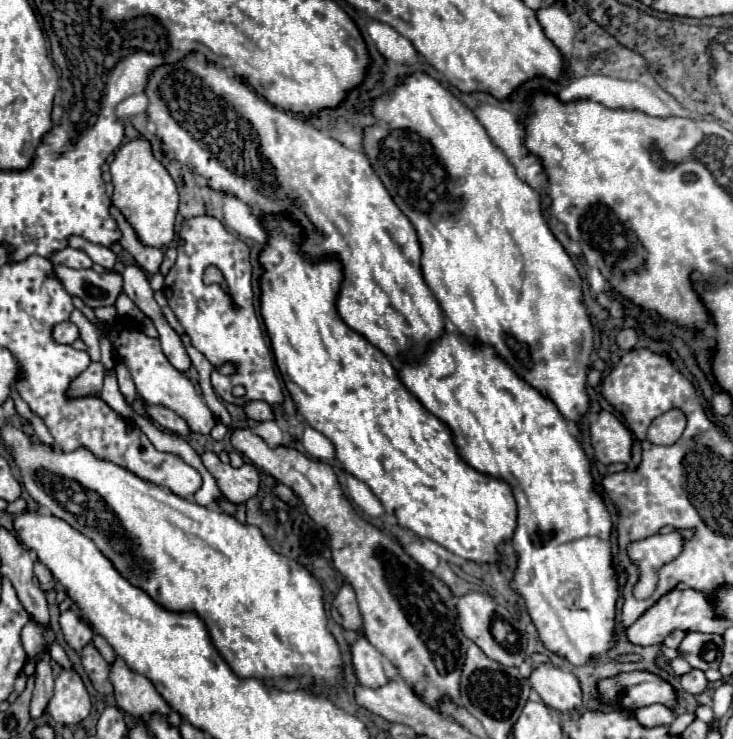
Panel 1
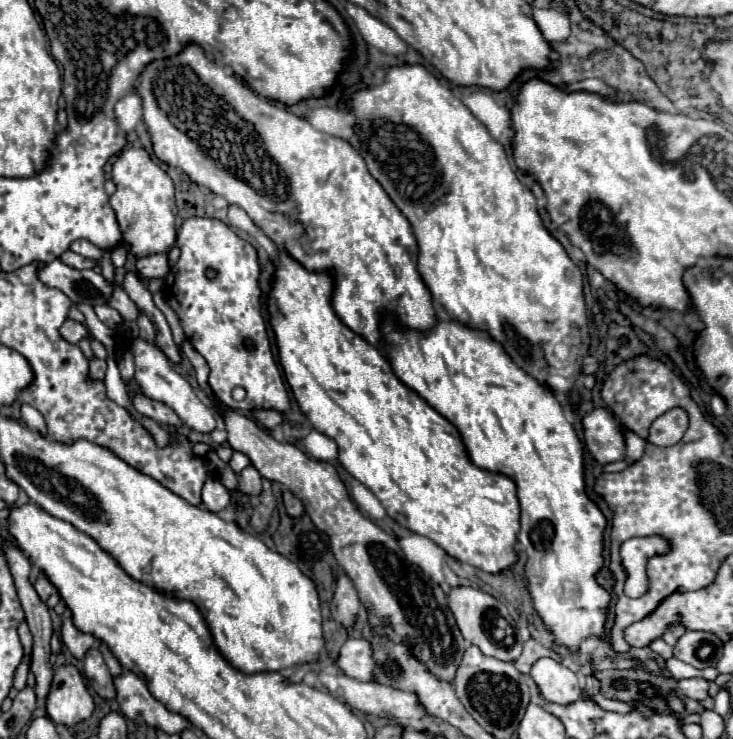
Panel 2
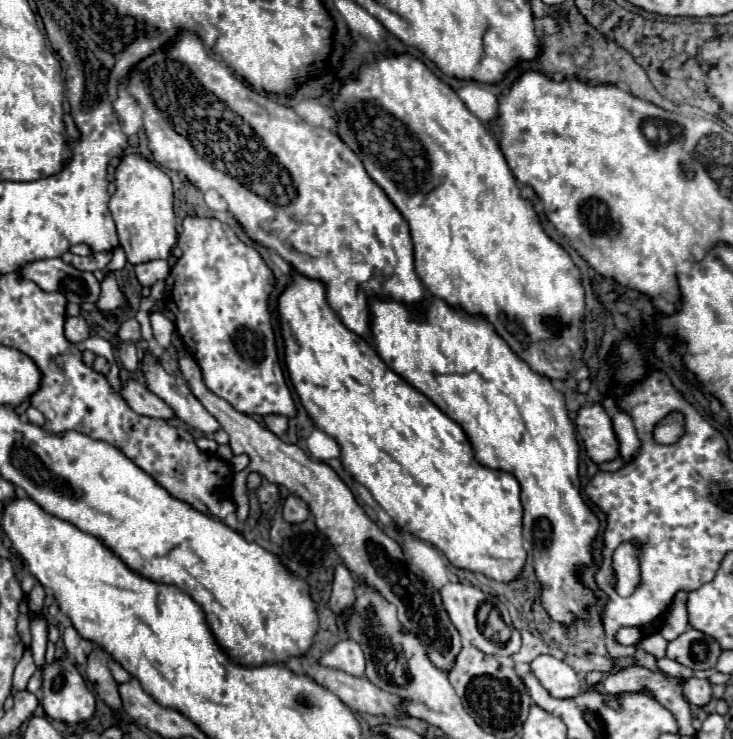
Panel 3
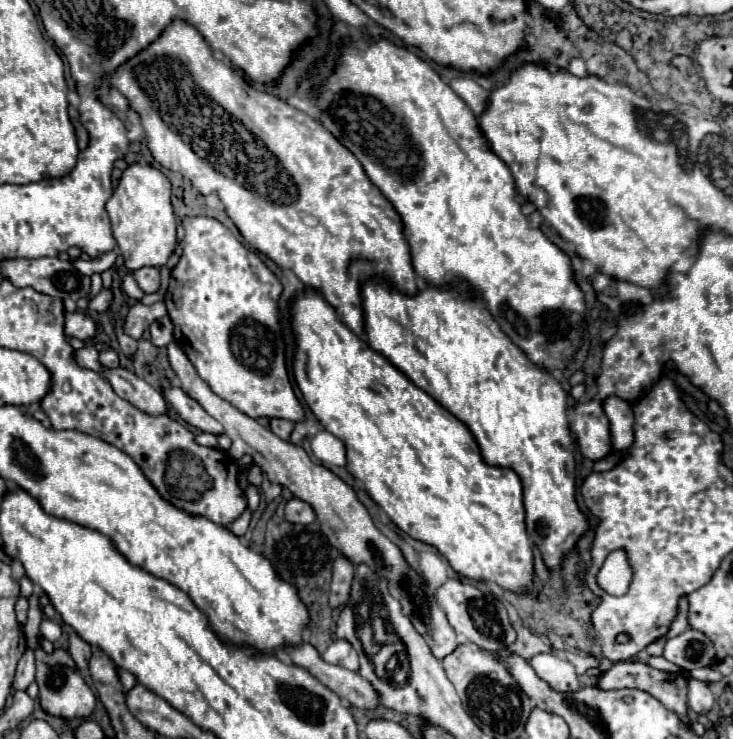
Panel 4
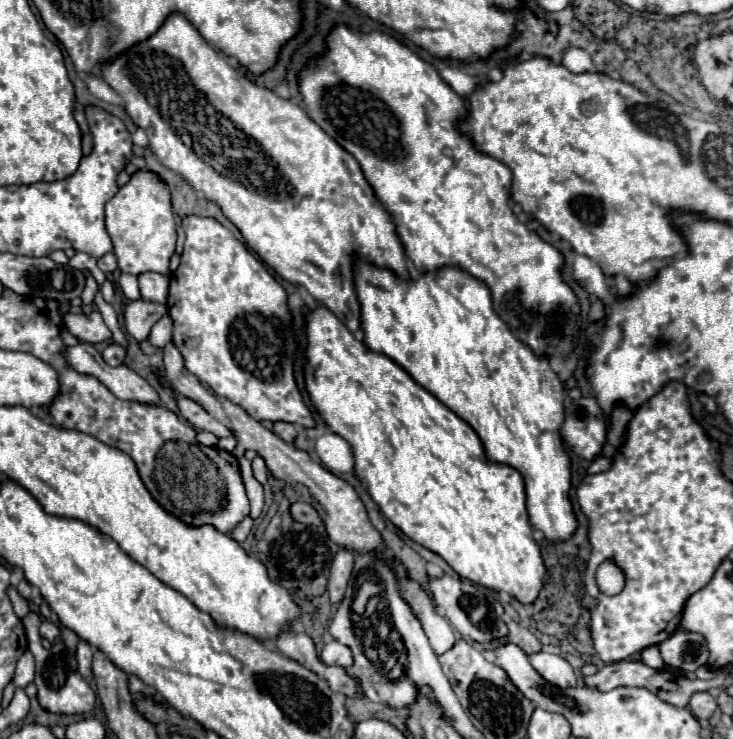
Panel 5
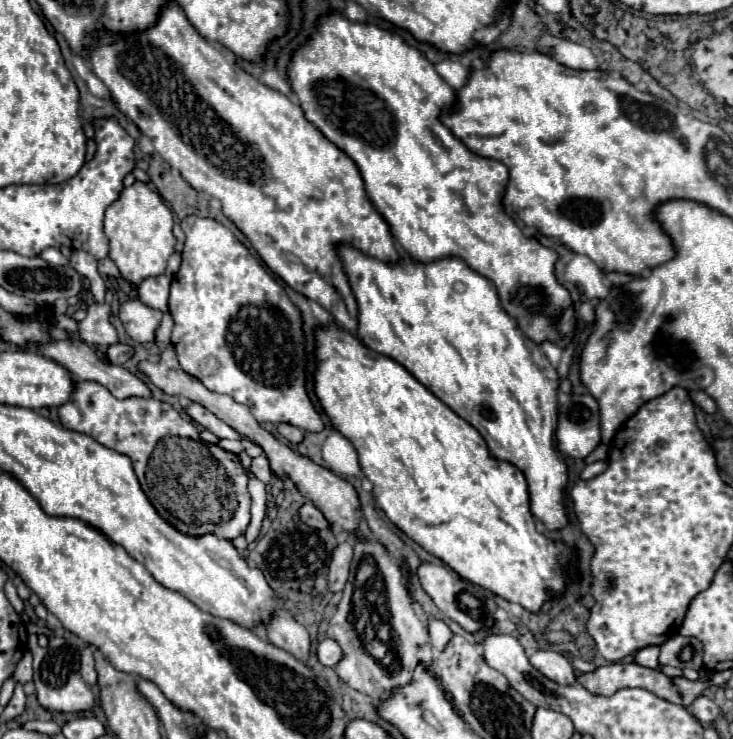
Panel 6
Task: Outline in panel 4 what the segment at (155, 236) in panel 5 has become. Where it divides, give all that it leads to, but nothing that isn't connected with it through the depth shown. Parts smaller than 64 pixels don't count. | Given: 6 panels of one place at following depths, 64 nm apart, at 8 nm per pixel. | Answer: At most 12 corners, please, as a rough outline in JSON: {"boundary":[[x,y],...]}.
{"boundary":[[148,164],[124,170],[106,202],[124,266],[160,270],[163,300],[176,246],[170,180]]}

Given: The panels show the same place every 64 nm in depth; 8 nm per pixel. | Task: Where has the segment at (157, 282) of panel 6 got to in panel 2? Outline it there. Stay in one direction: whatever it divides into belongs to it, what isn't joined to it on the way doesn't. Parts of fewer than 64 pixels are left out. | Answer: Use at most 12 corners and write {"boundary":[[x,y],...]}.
{"boundary":[[164,254],[136,260],[144,280],[164,278],[170,272]]}

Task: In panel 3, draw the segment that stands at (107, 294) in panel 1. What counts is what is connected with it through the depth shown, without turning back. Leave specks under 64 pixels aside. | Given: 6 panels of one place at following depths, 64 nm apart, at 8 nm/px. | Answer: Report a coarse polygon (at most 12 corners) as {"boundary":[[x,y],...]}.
{"boundary":[[62,258],[26,262],[16,270],[44,292],[96,302],[100,284]]}

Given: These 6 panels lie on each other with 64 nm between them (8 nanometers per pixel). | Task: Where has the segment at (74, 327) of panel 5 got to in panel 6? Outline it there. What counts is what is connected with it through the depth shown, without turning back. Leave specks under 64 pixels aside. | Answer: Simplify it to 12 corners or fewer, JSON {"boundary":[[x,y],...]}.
{"boundary":[[92,302],[80,338],[92,346],[118,344],[110,306]]}

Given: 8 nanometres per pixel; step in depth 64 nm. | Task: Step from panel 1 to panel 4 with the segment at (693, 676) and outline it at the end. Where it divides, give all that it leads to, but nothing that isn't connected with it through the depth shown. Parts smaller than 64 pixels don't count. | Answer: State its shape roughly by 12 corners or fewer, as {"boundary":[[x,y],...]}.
{"boundary":[[690,678],[688,706],[706,714],[714,696],[706,682]]}

